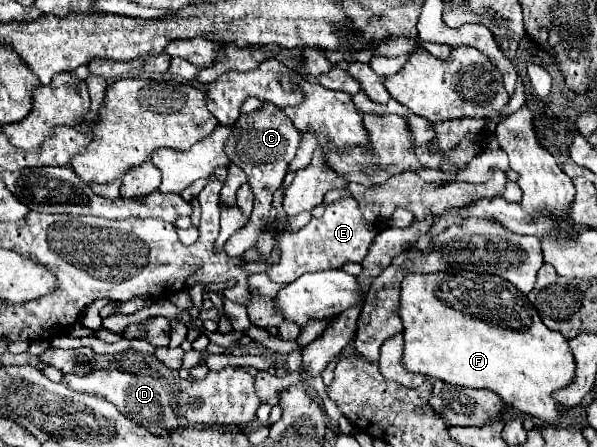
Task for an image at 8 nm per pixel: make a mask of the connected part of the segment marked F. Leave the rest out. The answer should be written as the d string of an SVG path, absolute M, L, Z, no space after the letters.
M473 271L411 273L401 283L397 313L403 321L405 345L401 363L407 371L425 375L429 381L441 379L449 385L489 389L515 411L547 423L559 423L561 411L551 393L565 387L573 379L575 359L569 353L567 339L543 325L527 295L523 295L515 285L495 275Z

